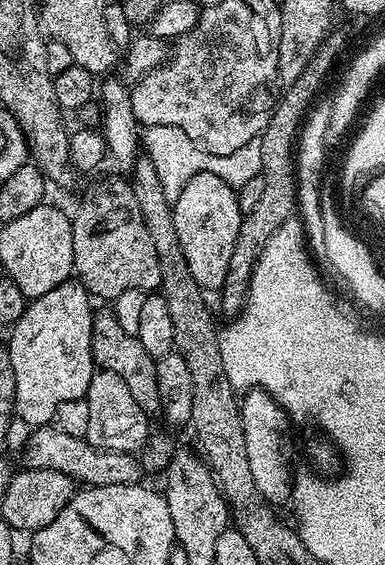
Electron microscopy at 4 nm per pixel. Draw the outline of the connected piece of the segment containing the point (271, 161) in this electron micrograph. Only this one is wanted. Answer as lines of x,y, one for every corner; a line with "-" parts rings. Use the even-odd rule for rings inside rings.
333,28
325,35
315,55
310,59
310,64
302,71
298,80
287,84
281,92
277,105
273,107
270,121
259,138
261,144
262,193
252,211
241,218
238,225
238,241
234,241
234,253
230,253
230,269
226,269
226,281
220,286
218,298
220,307
228,314
235,317
244,310
244,303
248,299
250,281
254,273
254,265
262,255
262,249
270,241
270,237
281,228
287,219
297,214
296,203
296,164
295,146
299,130
313,101
319,96
319,89
331,71
336,59
346,45
346,33
342,29

